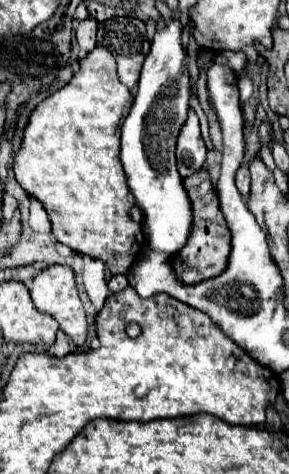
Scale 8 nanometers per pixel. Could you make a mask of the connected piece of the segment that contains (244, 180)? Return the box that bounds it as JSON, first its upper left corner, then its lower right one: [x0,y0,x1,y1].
[236,165,250,199]

